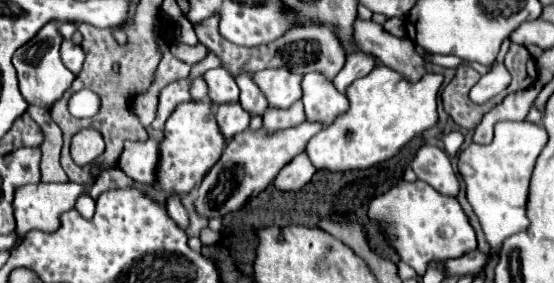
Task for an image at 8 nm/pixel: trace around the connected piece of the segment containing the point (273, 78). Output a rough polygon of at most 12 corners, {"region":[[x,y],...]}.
{"region":[[286,68],[254,74],[268,104],[288,108],[302,98],[300,80]]}

